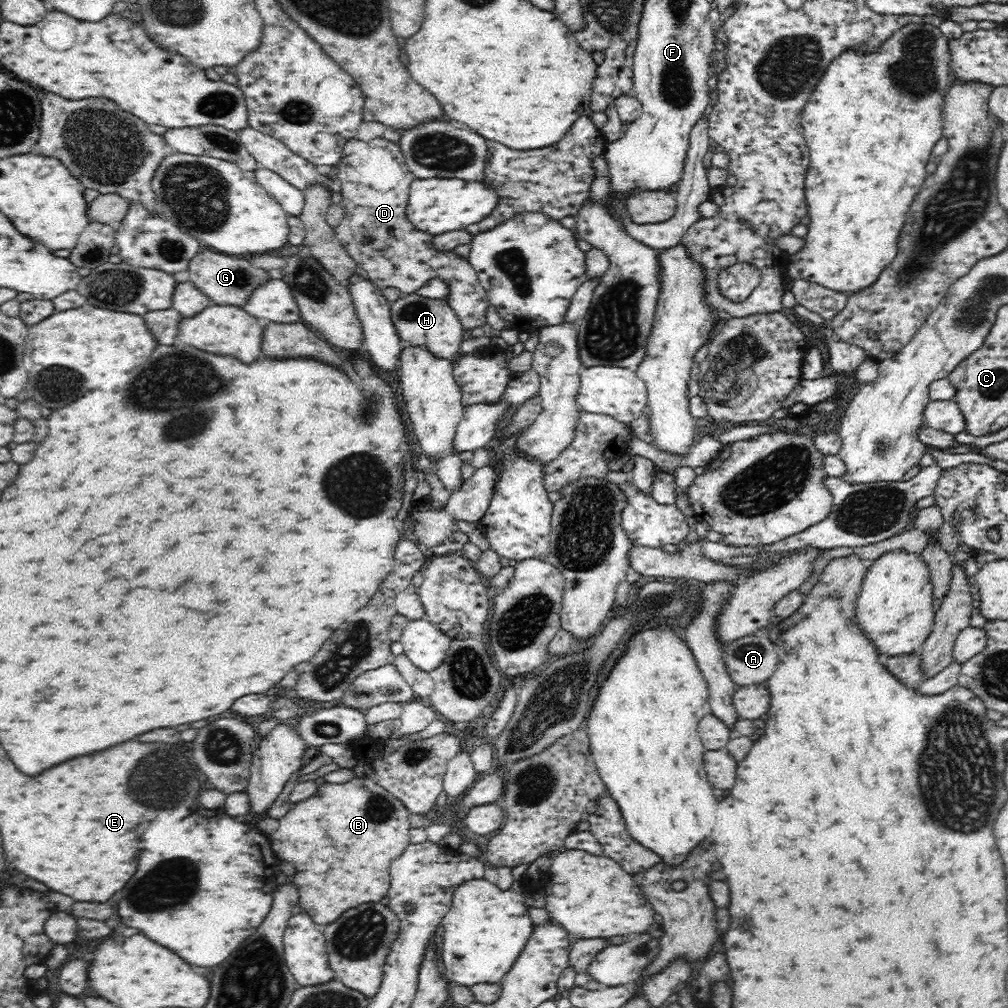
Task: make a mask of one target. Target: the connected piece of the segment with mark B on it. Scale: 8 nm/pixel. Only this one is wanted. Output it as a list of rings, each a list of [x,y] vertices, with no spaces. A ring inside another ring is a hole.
[[[354,777],[349,782],[344,784],[324,783],[317,787],[317,792],[304,800],[298,802],[296,805],[292,805],[288,813],[279,820],[279,826],[274,833],[266,835],[270,839],[270,847],[274,851],[274,854],[282,860],[290,860],[292,858],[292,864],[296,866],[296,874],[294,874],[294,884],[298,886],[298,892],[300,892],[300,906],[304,908],[304,912],[308,912],[312,916],[312,920],[316,924],[332,924],[336,918],[340,918],[340,914],[344,914],[344,910],[350,910],[352,906],[358,906],[358,904],[364,904],[364,902],[380,902],[386,894],[388,894],[388,884],[390,884],[390,864],[394,858],[398,858],[402,852],[406,850],[406,847],[411,843],[410,832],[410,811],[402,802],[388,791],[384,790],[382,786],[372,777]]]

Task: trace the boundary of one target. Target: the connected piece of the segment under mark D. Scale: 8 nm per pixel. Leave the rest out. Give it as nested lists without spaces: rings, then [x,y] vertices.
[[[356,138],[350,139],[344,145],[342,158],[335,167],[338,168],[338,178],[342,182],[341,204],[345,210],[343,221],[335,228],[335,233],[344,250],[356,261],[356,266],[359,266],[362,274],[371,279],[376,286],[398,288],[402,295],[414,293],[433,278],[440,279],[448,285],[448,296],[445,300],[458,315],[464,332],[483,328],[487,324],[486,313],[491,304],[475,268],[467,258],[454,253],[453,250],[437,250],[433,243],[435,235],[418,230],[408,220],[406,214],[408,190],[416,178],[405,163],[399,143],[383,138],[375,138],[368,142]]]

